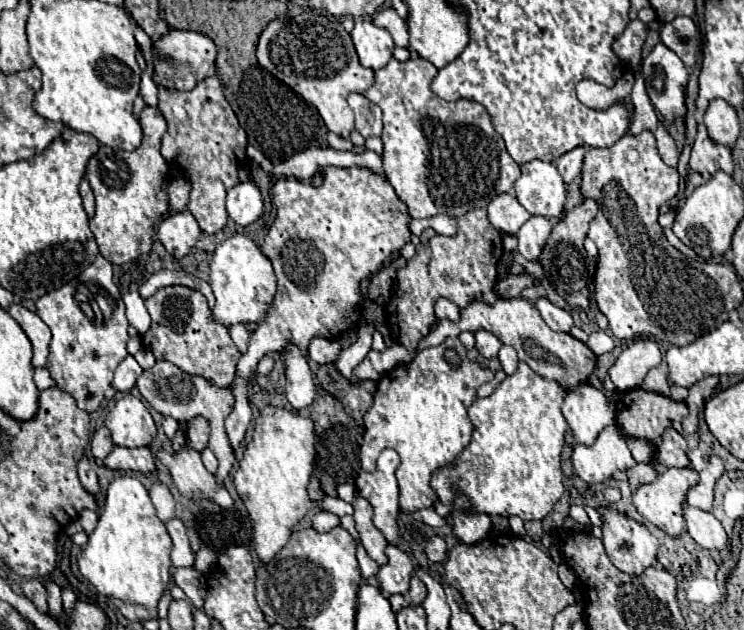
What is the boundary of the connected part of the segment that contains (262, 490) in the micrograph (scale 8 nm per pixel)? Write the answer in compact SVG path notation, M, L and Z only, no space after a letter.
M264 406L256 418L254 436L246 446L244 458L234 474L234 486L242 498L252 524L256 552L262 562L268 562L288 542L294 524L298 524L310 508L322 508L336 516L352 514L352 506L340 498L310 500L306 494L308 480L314 464L314 422L296 412L288 412L276 406Z

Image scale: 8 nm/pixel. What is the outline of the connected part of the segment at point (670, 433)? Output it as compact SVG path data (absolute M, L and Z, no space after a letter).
M666 428L662 434L662 442L656 448L656 460L662 466L686 468L686 466L690 466L686 452L688 452L688 446L686 446L684 436L680 432L676 432L674 428Z

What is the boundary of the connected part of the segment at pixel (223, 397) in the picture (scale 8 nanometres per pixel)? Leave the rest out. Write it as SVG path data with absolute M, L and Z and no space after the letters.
M160 360L154 364L154 368L144 370L142 376L138 378L136 386L138 386L142 398L162 416L170 416L178 422L188 422L196 416L202 416L208 420L208 424L210 424L208 448L216 454L216 458L220 462L218 472L216 472L216 480L218 480L218 484L224 484L224 480L228 478L232 464L234 464L234 452L232 452L228 438L226 438L226 432L224 432L224 420L230 414L230 408L234 406L232 388L230 386L218 388L214 382L210 382L202 376L190 376L166 360Z

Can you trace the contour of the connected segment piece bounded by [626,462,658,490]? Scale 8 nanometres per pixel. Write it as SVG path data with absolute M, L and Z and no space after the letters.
M636 464L634 468L630 468L628 472L628 482L630 482L630 488L636 490L640 484L646 484L646 482L652 482L656 480L656 470L652 468L652 464Z

